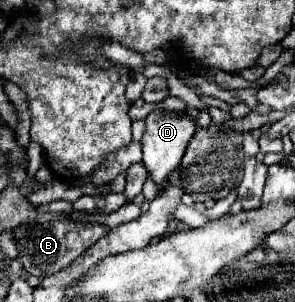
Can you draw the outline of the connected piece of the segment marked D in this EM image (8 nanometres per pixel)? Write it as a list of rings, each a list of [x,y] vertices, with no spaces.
[[[155,108],[147,118],[145,118],[145,134],[141,138],[141,146],[143,146],[143,164],[149,170],[151,180],[161,186],[169,174],[179,166],[185,148],[189,144],[189,140],[193,138],[197,124],[185,114],[185,112],[169,112],[163,108]]]

